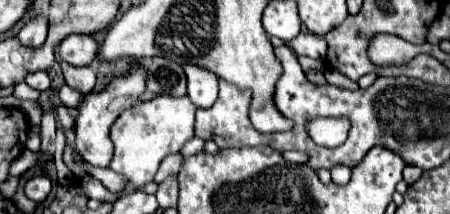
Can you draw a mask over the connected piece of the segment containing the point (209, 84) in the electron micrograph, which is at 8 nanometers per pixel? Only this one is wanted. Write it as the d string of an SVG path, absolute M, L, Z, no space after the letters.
M184 64L188 76L188 98L196 108L210 108L218 98L218 78L194 64Z

